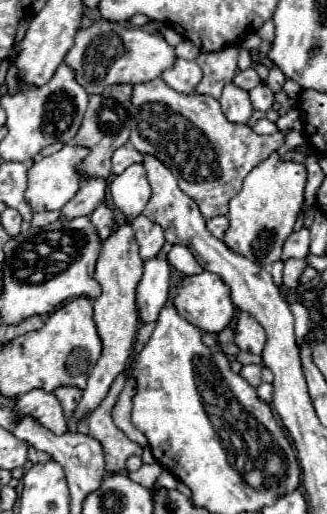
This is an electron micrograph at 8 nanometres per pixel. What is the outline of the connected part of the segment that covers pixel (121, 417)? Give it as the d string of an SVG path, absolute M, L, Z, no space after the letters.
M130 378L130 380L126 382L122 394L120 394L120 400L118 400L112 416L114 416L116 426L118 426L130 440L134 440L136 444L140 444L140 446L146 448L146 446L148 446L148 440L146 440L144 434L132 424L132 398L134 398L134 394L136 394L136 382Z

